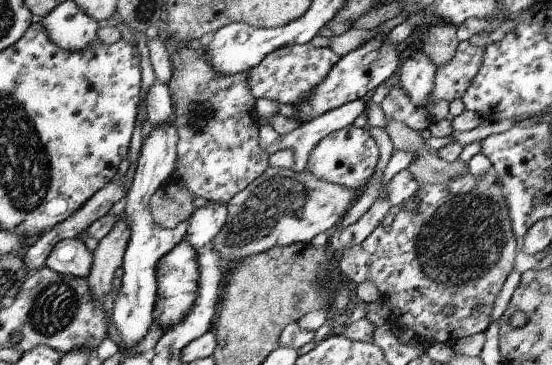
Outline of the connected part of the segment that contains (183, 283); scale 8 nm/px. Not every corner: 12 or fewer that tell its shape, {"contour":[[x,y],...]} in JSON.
{"contour":[[184,237],[156,265],[153,323],[181,324],[197,300],[197,249]]}

